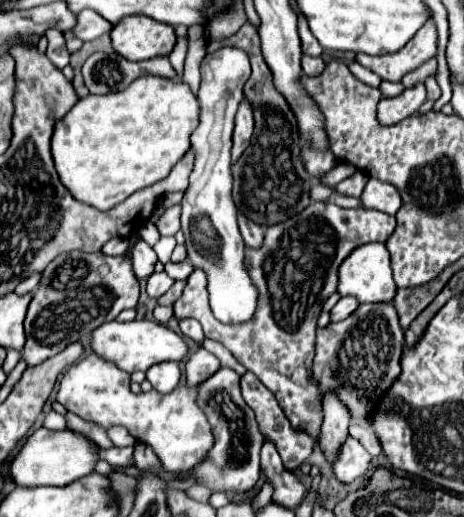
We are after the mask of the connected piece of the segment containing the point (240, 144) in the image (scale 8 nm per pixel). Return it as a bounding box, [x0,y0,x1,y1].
[233,98,253,162]

